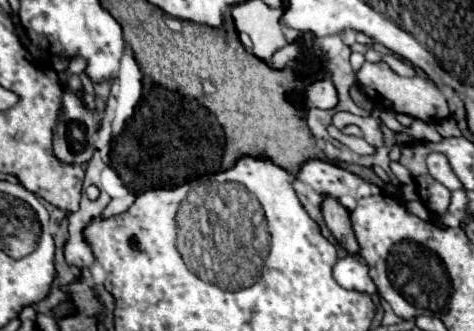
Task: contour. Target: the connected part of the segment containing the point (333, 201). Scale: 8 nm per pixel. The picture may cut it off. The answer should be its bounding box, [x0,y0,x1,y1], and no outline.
[321,196,359,254]

